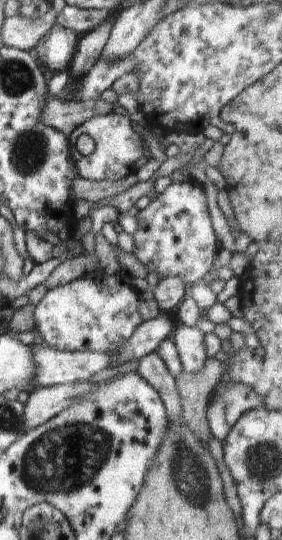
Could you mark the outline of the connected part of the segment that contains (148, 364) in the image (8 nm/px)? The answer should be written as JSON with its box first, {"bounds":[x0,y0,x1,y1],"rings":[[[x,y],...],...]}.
{"bounds":[136,352,182,422],"rings":[[[157,352],[144,355],[139,360],[139,366],[136,371],[149,385],[152,385],[158,391],[171,422],[178,420],[182,407],[176,388],[176,379],[169,373],[167,366],[157,355]]]}

